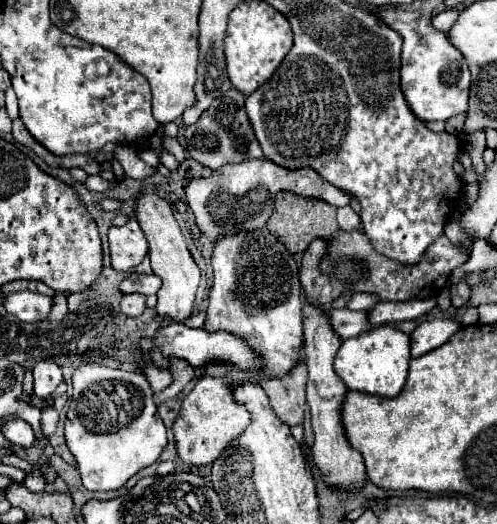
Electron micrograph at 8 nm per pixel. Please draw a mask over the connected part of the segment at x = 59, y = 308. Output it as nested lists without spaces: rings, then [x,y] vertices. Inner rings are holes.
[[[59,294],[53,298],[53,310],[49,312],[51,320],[63,320],[67,316],[67,296]]]

